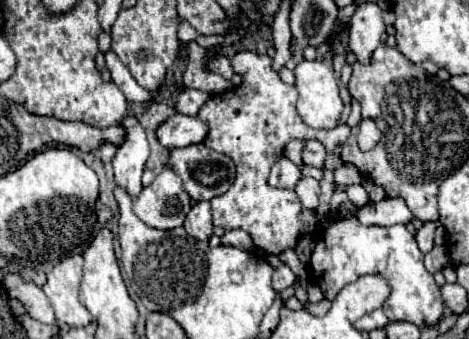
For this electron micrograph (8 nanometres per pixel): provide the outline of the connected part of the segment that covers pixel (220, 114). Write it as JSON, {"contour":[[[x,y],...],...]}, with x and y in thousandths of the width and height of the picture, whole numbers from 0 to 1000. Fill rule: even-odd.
{"contour":[[[510,153],[497,165],[493,189],[497,206],[518,224],[518,248],[475,277],[450,283],[450,295],[424,324],[424,348],[446,366],[446,395],[433,425],[458,448],[493,460],[505,490],[505,525],[488,566],[450,590],[454,661],[471,667],[475,678],[527,678],[548,732],[574,749],[599,749],[608,732],[633,726],[642,596],[627,560],[599,563],[569,543],[582,478],[603,460],[603,437],[620,407],[672,407],[697,442],[693,496],[719,501],[731,490],[731,472],[723,454],[714,454],[714,437],[744,407],[748,378],[731,366],[706,383],[676,383],[646,366],[629,324],[633,265],[629,254],[603,248],[591,212],[578,206],[574,165]]]}

